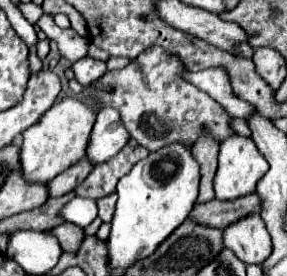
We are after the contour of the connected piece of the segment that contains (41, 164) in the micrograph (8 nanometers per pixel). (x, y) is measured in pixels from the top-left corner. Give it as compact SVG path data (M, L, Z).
M64 98L62 102L54 104L38 124L30 126L24 132L24 142L20 148L22 178L30 184L32 182L46 184L60 172L74 166L86 154L86 146L94 122L96 122L94 110L76 98Z

